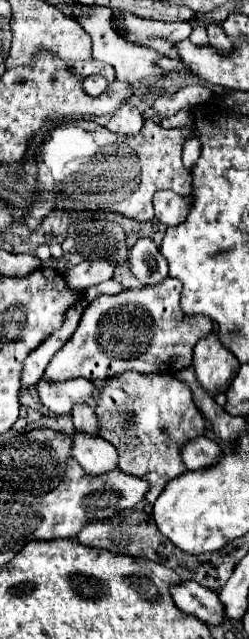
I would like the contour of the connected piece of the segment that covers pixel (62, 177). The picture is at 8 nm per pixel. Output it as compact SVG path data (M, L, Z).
M145 119L137 137L111 133L93 121L55 127L37 149L41 195L29 203L27 227L37 229L49 209L103 209L137 221L153 219L151 197L155 191L171 189L183 197L193 193L191 171L181 161L181 145L191 129L163 129L151 119Z

